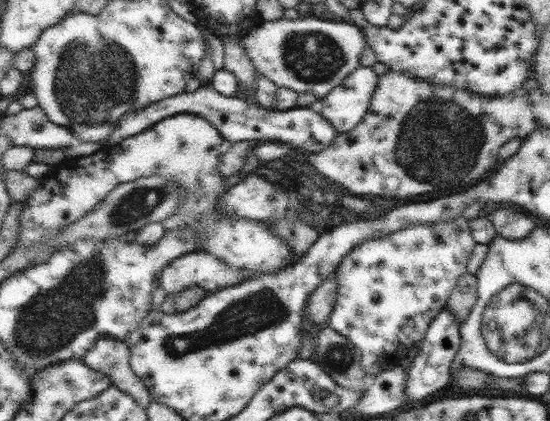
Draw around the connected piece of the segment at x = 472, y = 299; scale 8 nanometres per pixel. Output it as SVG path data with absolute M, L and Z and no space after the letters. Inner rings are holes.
M466 271L463 275L460 275L445 308L448 308L456 316L456 320L461 325L466 322L466 318L468 318L472 307L475 306L477 299L477 276Z

